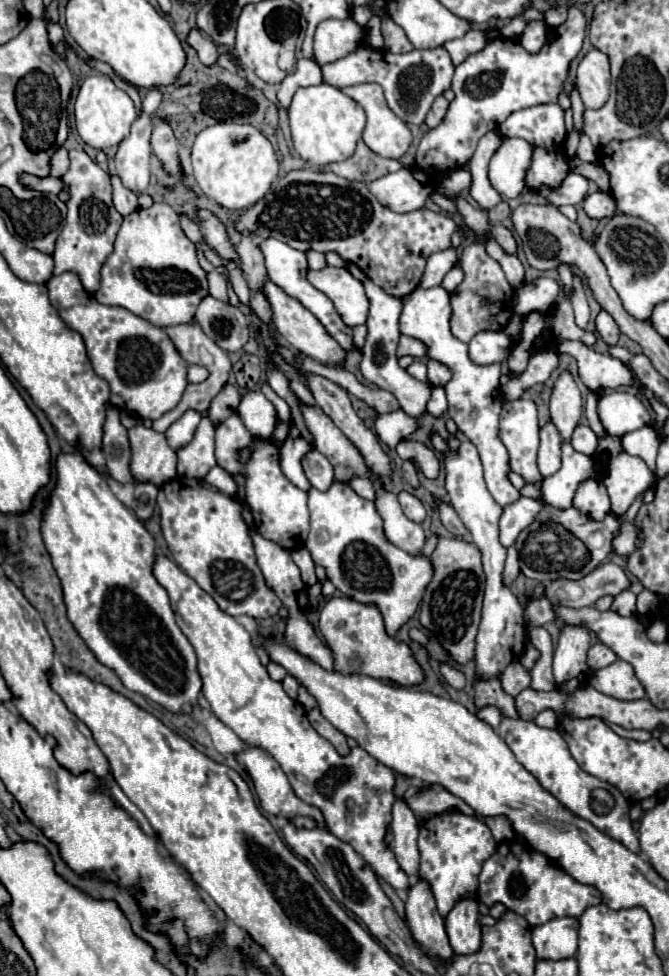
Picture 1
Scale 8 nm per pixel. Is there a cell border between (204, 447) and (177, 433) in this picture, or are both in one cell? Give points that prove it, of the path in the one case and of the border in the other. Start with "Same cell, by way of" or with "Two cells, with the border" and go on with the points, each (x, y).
Two cells, with the border (177, 451), (192, 441), (203, 415)

